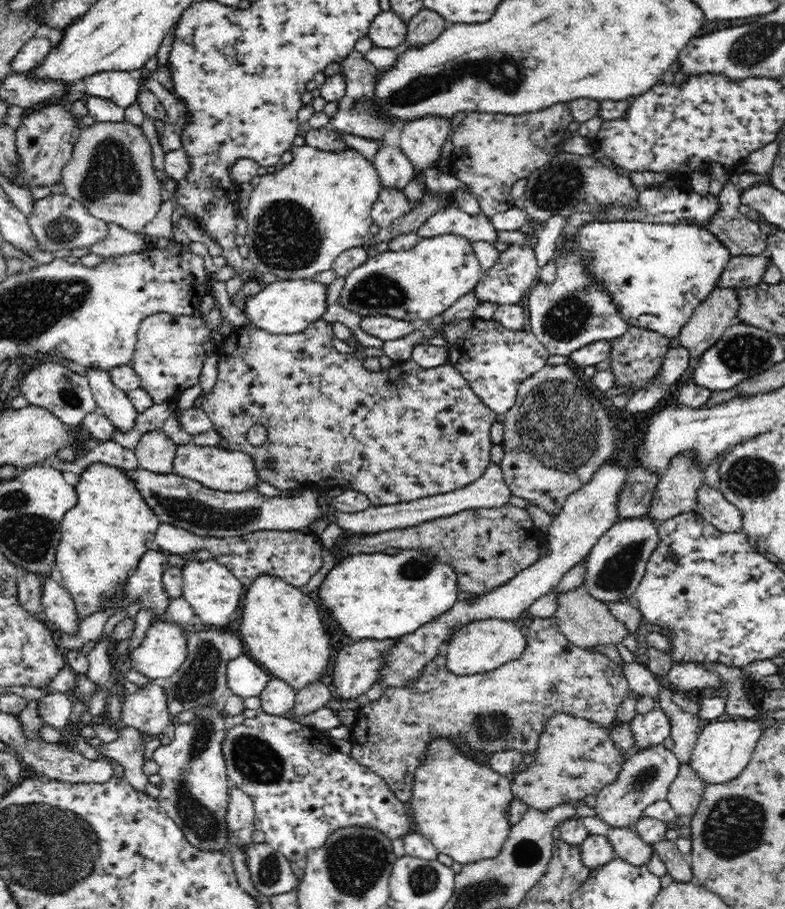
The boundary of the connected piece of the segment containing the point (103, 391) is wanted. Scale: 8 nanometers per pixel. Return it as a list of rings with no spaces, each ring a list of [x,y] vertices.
[[[88,369],[86,376],[97,402],[98,411],[106,416],[119,432],[132,430],[139,412],[134,408],[127,393],[114,386],[108,371]]]

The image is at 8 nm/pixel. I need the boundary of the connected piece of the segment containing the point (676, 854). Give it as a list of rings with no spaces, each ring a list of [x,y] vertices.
[[[662,840],[662,843],[656,844],[654,851],[664,862],[667,873],[679,883],[690,883],[692,880],[691,856],[682,853],[675,840]]]

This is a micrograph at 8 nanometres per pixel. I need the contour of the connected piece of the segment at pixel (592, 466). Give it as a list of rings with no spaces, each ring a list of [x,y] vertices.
[[[572,364],[544,366],[522,381],[515,403],[503,414],[503,451],[499,467],[512,495],[528,500],[548,515],[554,517],[574,491],[584,487],[594,472],[609,460],[616,440],[616,423],[610,419],[600,400],[586,388],[586,382],[578,378]]]

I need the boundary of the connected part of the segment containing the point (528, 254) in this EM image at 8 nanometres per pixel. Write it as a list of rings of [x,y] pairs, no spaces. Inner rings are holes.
[[[509,244],[506,250],[500,251],[496,264],[484,274],[473,288],[478,303],[492,303],[498,307],[519,304],[526,292],[539,282],[539,267],[535,256],[535,248],[527,244]]]

